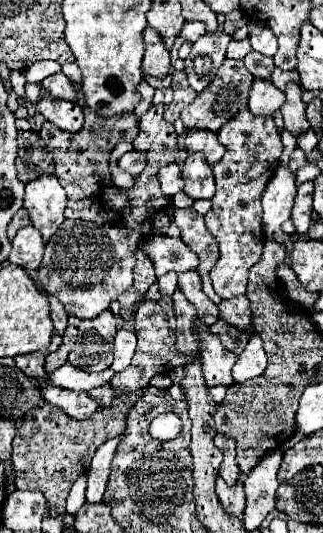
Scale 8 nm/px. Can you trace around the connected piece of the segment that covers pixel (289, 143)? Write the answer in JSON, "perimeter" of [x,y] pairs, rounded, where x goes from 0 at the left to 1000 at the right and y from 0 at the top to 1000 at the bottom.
{"perimeter":[[[876,244],[876,251],[870,251],[870,263],[876,263],[876,289],[870,289],[864,315],[870,315],[870,311],[889,311],[889,304],[895,304],[895,296],[901,296],[907,281],[920,278],[920,266],[913,266],[913,259],[907,259],[907,255],[901,255],[889,244]]]}

